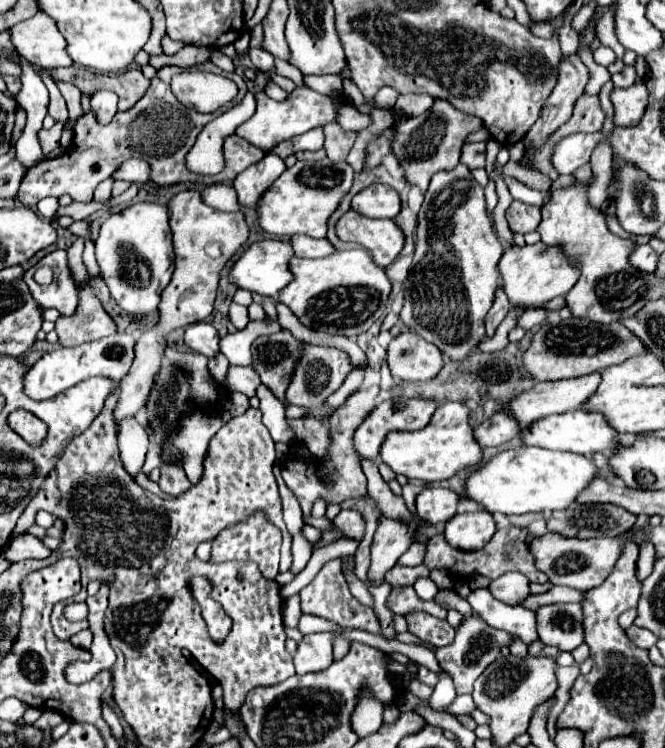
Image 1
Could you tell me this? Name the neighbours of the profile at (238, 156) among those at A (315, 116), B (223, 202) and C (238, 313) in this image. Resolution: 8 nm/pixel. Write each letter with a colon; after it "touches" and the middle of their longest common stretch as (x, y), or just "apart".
A: touches (249, 142)
B: touches (221, 182)
C: apart

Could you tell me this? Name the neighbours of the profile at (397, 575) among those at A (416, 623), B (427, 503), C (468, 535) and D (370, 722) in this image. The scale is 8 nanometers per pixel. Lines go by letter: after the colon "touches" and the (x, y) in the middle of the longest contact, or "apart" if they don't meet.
A: apart
B: apart
C: apart
D: apart

